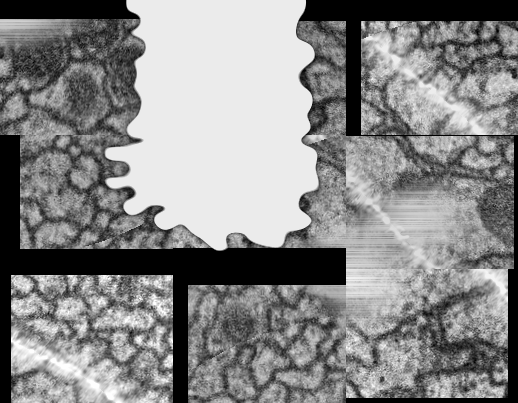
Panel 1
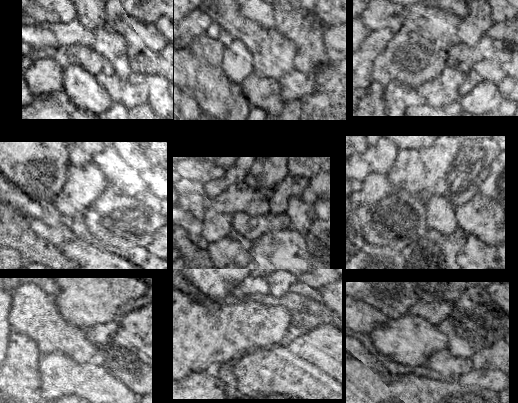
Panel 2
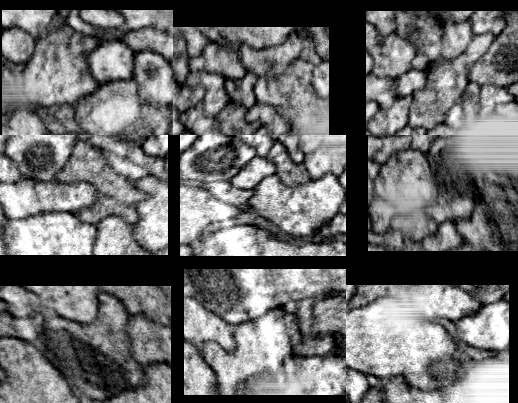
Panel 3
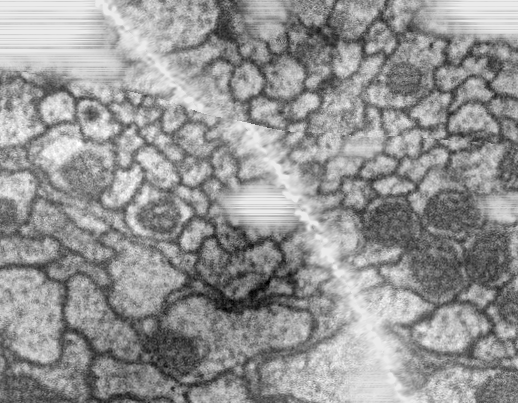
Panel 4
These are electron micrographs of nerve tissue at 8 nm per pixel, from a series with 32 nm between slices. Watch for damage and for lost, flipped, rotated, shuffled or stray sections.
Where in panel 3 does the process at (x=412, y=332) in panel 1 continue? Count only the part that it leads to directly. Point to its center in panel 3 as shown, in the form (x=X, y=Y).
(x=251, y=377)

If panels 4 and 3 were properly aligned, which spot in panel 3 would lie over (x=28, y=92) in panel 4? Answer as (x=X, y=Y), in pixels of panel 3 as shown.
(x=77, y=42)

